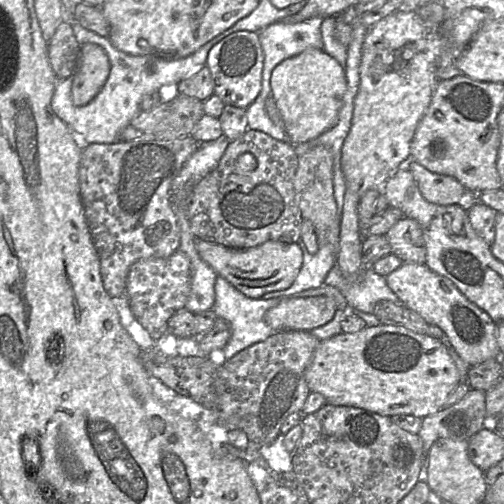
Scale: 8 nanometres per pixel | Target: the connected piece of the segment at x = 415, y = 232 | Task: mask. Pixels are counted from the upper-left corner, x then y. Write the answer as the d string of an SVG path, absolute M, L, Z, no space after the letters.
M403 217L385 235L391 246L391 253L403 263L425 263L425 241L422 228L416 220Z

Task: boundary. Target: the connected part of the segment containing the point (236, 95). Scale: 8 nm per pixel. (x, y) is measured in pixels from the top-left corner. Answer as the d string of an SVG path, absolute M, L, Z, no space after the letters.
M243 30L226 36L211 48L207 56L206 66L209 68L214 81L214 94L225 105L247 109L262 89L264 51L260 43L259 33Z

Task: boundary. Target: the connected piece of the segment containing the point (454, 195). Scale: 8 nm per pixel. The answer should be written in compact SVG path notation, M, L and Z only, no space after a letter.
M414 160L408 170L422 196L430 203L442 206L456 204L469 211L478 201L477 193L464 187L454 177L433 173Z

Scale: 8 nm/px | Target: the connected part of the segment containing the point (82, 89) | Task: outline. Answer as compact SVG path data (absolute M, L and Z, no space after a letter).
M94 43L80 45L72 82L73 104L83 106L92 101L105 85L109 73L109 58L101 46Z

